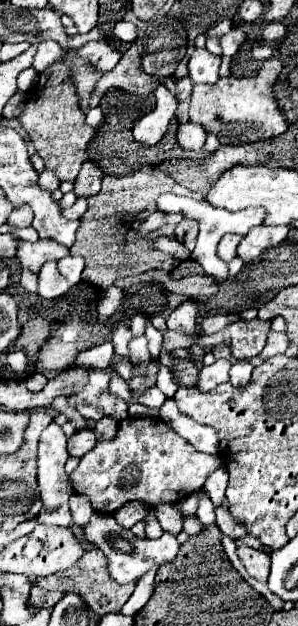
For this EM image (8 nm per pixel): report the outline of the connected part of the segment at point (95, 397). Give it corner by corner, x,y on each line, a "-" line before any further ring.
94,370
88,384
80,392
74,392
76,408
86,420
100,420
102,416
112,416
116,420
128,418
128,404
116,396
110,396
108,380
110,376
106,370

